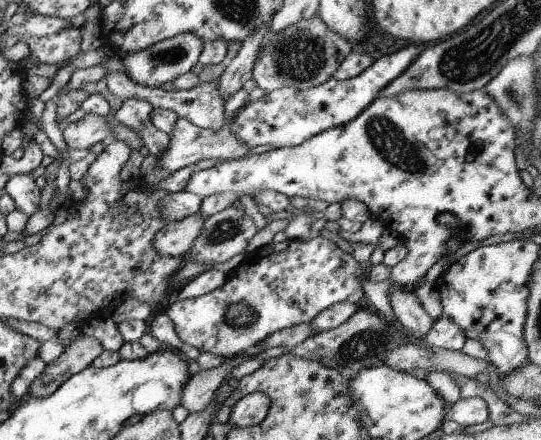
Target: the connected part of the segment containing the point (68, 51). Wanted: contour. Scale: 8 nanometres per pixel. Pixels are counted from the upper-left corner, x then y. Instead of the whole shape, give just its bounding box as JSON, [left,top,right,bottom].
[24,27,82,66]

